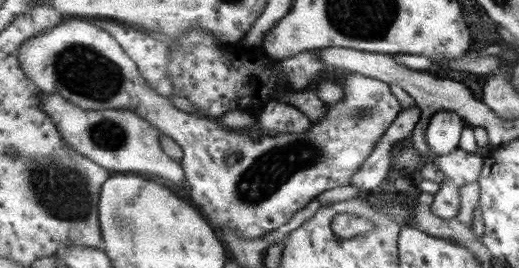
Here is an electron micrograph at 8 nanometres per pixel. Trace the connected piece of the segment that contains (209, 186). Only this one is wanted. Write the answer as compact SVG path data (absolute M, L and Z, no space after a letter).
M65 20L57 26L42 30L20 44L18 59L23 72L43 93L60 94L65 100L85 110L119 108L136 112L159 132L169 136L183 152L181 167L191 187L192 204L201 210L218 233L228 228L247 240L264 237L268 232L287 224L298 210L319 194L350 186L353 175L367 162L374 146L402 109L386 82L348 72L342 86L343 98L336 103L326 104L326 114L319 120L311 121L311 127L307 127L307 130L299 134L276 134L253 140L248 132L227 130L218 119L177 109L169 99L157 94L149 86L136 62L121 45L106 30L92 22Z

